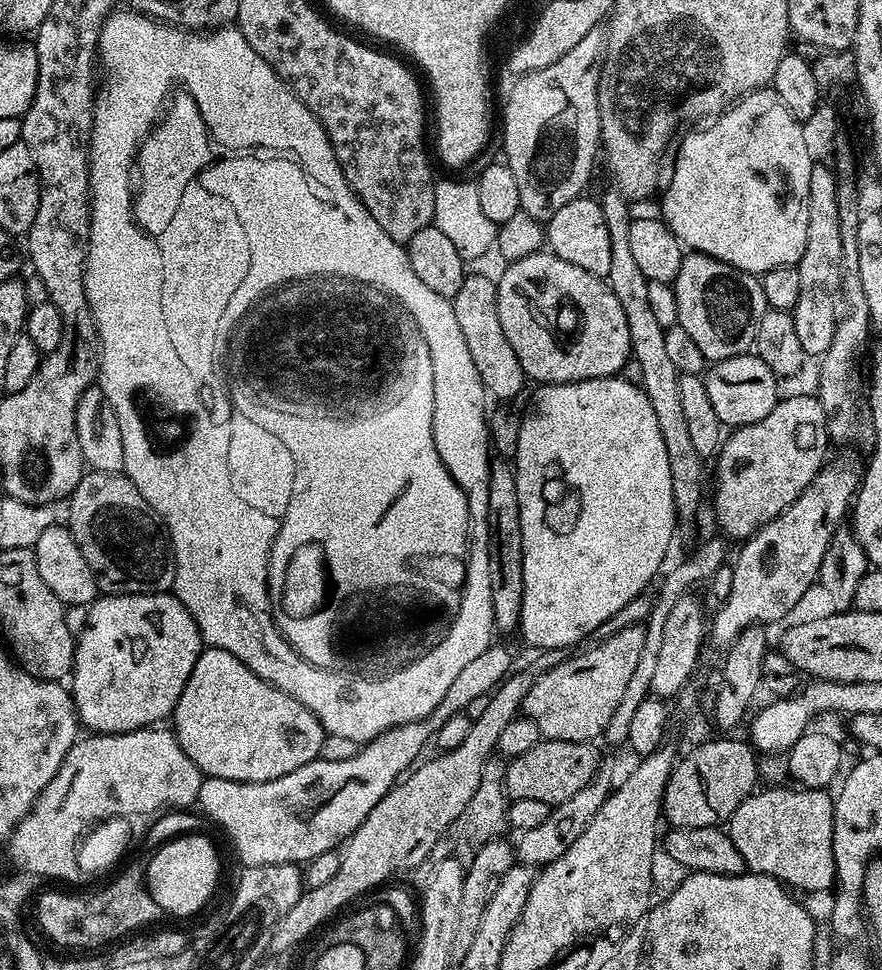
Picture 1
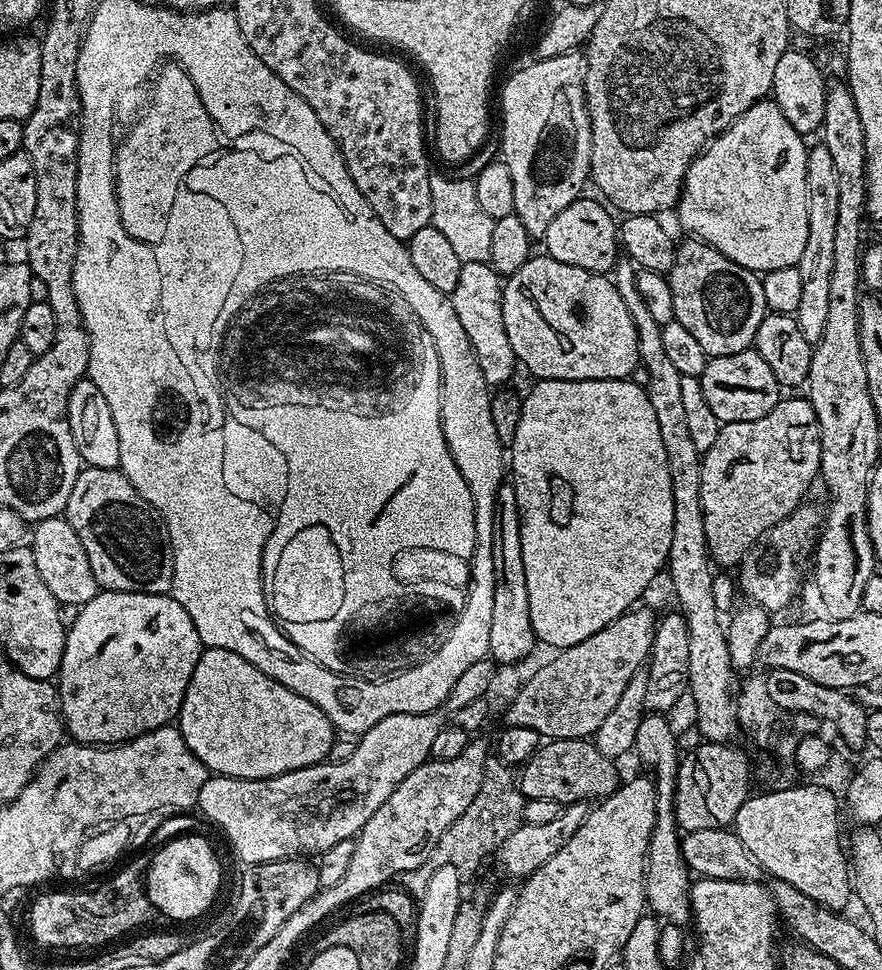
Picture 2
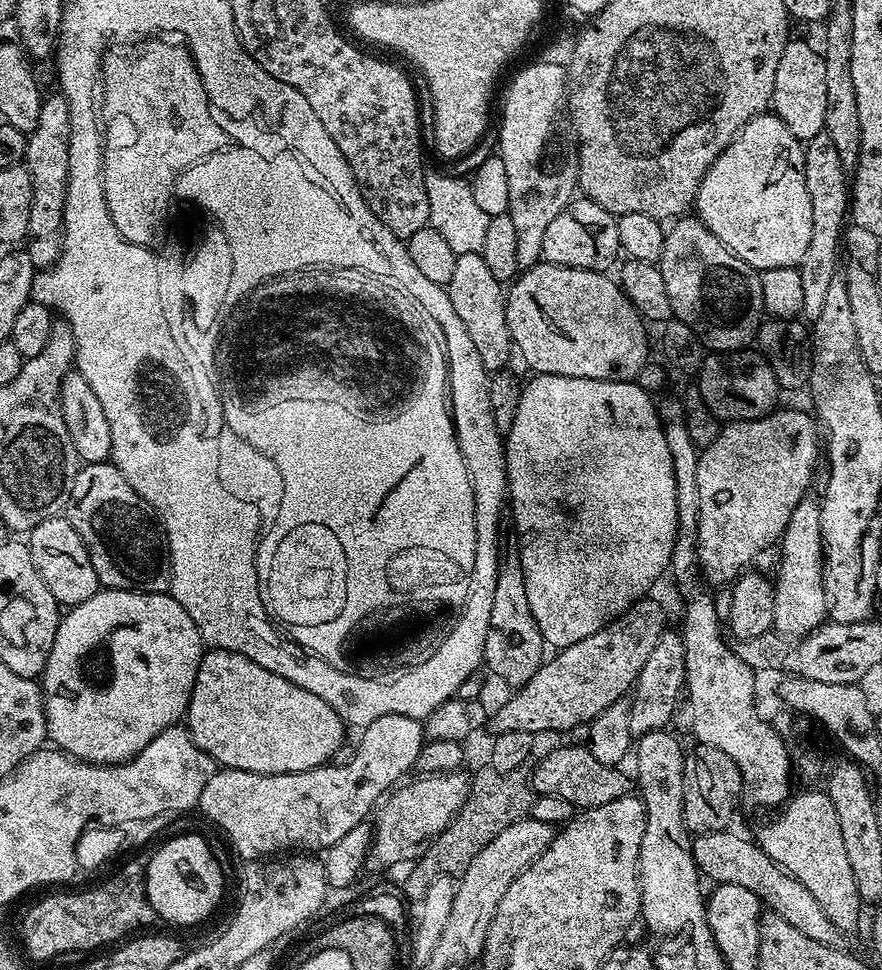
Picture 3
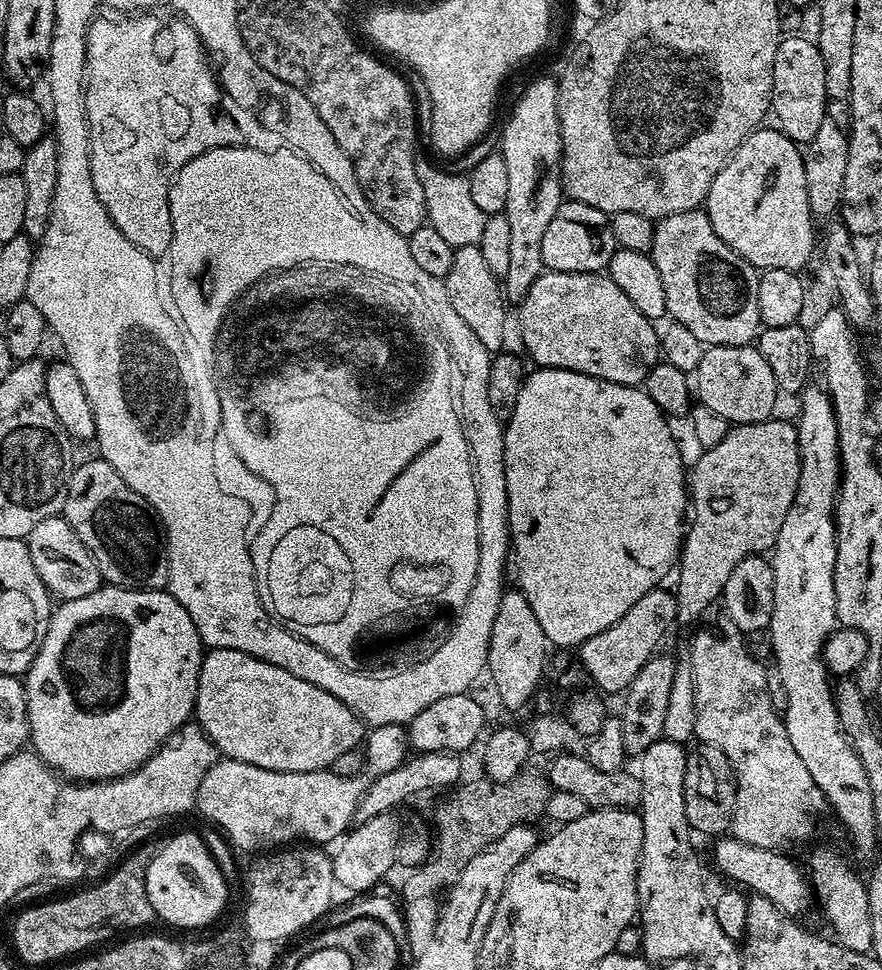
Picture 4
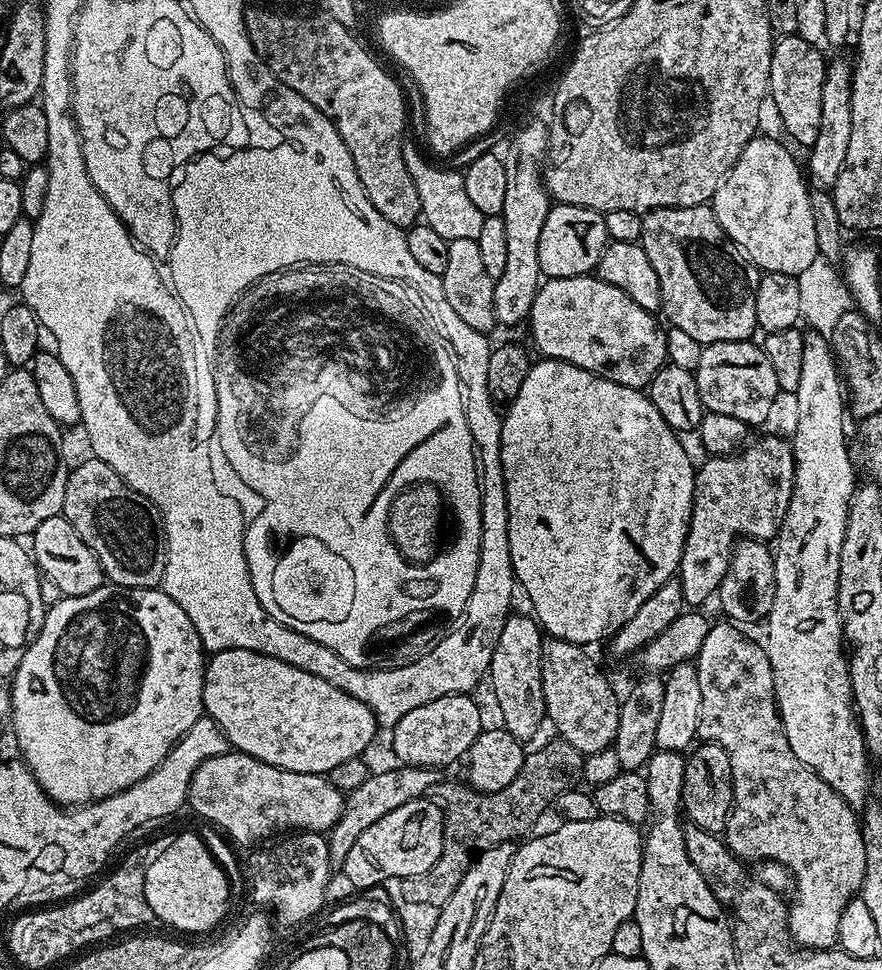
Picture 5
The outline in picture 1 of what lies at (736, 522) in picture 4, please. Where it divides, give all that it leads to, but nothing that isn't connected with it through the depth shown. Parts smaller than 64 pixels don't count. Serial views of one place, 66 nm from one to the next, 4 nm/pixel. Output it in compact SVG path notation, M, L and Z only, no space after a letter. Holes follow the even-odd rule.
M819 395L788 396L777 399L774 410L753 424L731 429L726 439L721 443L716 463L716 497L712 504L716 507L716 524L723 535L732 542L743 542L748 537L770 523L790 502L794 502L810 486L826 463L829 455L830 441L828 438L828 419L826 410L822 410Z

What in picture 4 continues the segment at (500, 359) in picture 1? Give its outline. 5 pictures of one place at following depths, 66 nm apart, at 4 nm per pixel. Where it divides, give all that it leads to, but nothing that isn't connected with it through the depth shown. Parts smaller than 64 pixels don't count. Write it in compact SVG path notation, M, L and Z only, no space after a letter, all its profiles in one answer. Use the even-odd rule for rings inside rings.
M479 244L462 246L453 251L450 274L446 274L443 281L455 312L466 321L470 330L474 330L474 334L488 352L499 353L505 347L504 327L508 324L508 312L504 309L506 297L502 291L501 277L495 276L488 269Z

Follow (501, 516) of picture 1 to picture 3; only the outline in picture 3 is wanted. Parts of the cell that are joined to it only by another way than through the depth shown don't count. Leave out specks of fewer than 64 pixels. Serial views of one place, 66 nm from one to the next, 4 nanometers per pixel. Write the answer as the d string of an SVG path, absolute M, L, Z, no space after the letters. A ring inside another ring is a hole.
M505 543L498 557L498 578L494 582L494 606L490 606L490 626L486 626L483 667L511 686L530 682L546 659L546 645L534 622L530 601L526 599L526 578L522 574L520 549Z

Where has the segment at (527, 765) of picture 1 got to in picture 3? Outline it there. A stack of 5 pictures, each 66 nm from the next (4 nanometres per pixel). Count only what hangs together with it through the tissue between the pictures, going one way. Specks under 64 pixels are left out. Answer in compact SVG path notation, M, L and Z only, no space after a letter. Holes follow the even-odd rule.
M568 744L565 748L552 748L540 761L535 761L536 769L530 775L532 791L536 796L554 794L558 798L566 798L577 809L606 806L606 802L614 802L618 798L629 795L634 788L631 775L623 772L623 767L612 767L598 762L587 746L580 748L576 744Z

